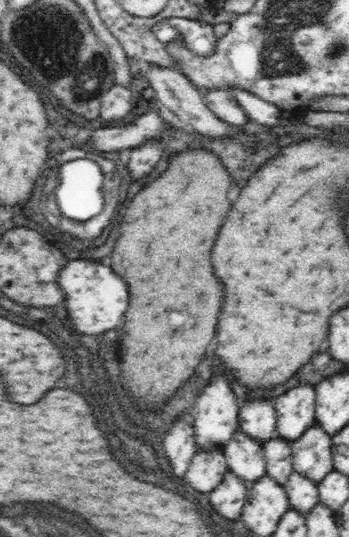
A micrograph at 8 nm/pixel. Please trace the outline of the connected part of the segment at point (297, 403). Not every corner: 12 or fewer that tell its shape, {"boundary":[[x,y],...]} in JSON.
{"boundary":[[315,387],[274,400],[277,432],[292,443],[316,421]]}

